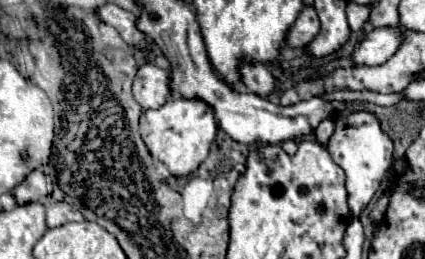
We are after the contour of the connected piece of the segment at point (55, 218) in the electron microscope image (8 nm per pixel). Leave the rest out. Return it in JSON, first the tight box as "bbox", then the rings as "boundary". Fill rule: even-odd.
{"bbox":[47,202,83,228],"boundary":[[[55,202],[47,208],[47,226],[49,228],[57,228],[67,222],[81,222],[81,220],[83,220],[83,214],[79,214],[79,210],[75,210],[67,202]]]}

